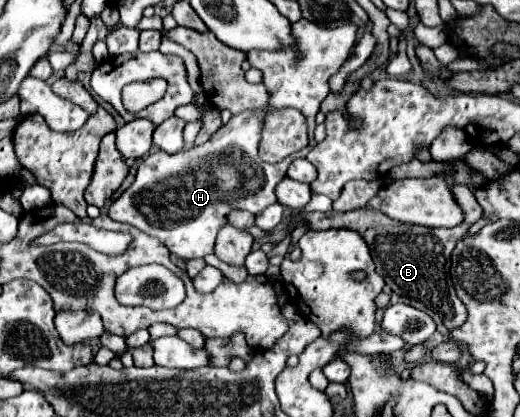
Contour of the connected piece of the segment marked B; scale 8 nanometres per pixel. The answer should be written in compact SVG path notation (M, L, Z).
M452 184L452 194L454 195L457 203L464 211L464 222L454 226L454 228L426 228L426 226L412 226L412 224L404 224L404 222L394 222L392 218L384 216L382 212L374 212L370 208L358 208L358 210L352 210L352 212L312 212L312 214L298 214L296 218L306 218L310 222L310 228L312 230L328 230L328 228L350 228L350 230L356 230L362 234L362 238L366 240L368 248L372 250L372 258L374 258L374 264L376 264L376 272L386 280L386 284L392 288L394 294L398 296L406 296L410 300L416 300L416 302L422 302L426 308L430 308L432 312L436 312L442 320L444 320L444 326L452 332L454 328L460 328L464 322L466 322L466 308L464 304L458 300L456 292L454 292L454 286L452 286L452 278L450 278L450 254L456 246L456 242L468 232L468 228L481 218L482 208L478 204L474 194L466 184Z

